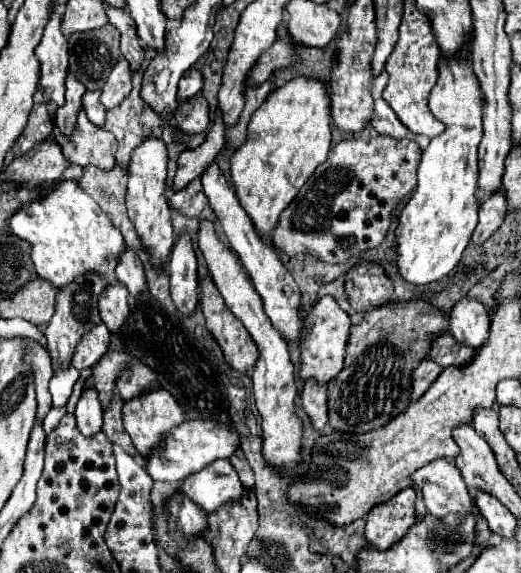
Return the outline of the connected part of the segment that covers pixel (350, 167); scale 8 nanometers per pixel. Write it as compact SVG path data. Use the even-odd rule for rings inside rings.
M377 135L373 139L343 139L331 147L327 161L307 179L299 195L281 213L279 225L273 233L273 243L281 247L287 255L309 253L325 263L343 263L357 259L359 253L377 249L391 227L391 215L395 207L417 187L417 165L421 159L421 149L409 139L391 139L387 135Z

